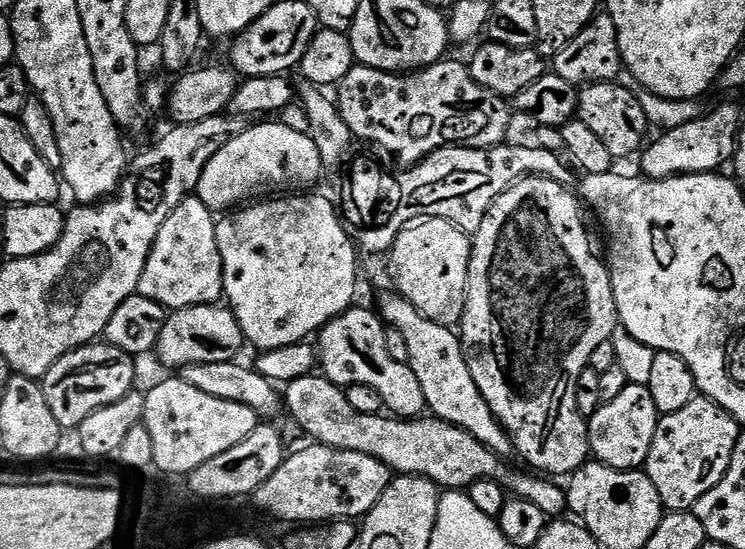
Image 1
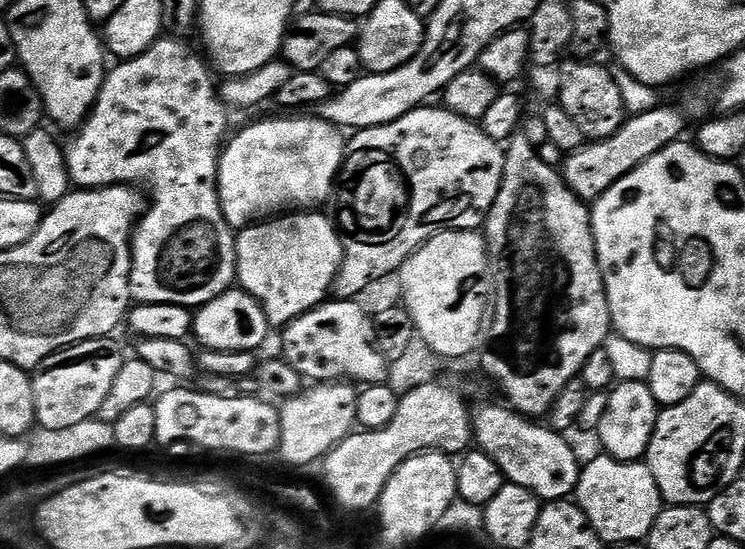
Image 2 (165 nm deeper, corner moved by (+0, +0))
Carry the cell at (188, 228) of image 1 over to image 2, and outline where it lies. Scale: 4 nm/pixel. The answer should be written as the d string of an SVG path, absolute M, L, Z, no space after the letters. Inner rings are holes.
M171 39L157 40L140 56L117 63L117 68L105 75L96 105L73 135L77 136L66 144L64 157L77 189L105 187L104 172L116 172L115 179L121 184L136 186L145 180L152 187L150 203L132 237L132 299L198 310L227 292L236 280L237 233L224 217L218 183L230 112L220 99L205 57L183 44L183 39Z

